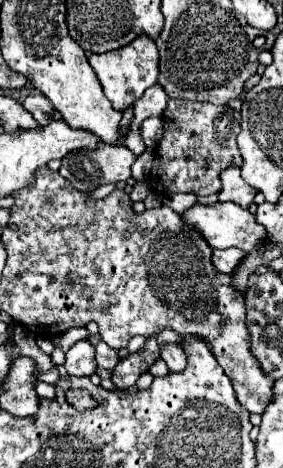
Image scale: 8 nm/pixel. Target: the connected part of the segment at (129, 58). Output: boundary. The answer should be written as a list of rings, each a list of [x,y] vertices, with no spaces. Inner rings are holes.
[[[137,36],[137,40],[133,40],[131,44],[119,48],[119,50],[113,50],[113,52],[93,54],[89,58],[89,64],[93,66],[97,78],[103,86],[105,96],[109,98],[113,108],[119,112],[123,112],[137,98],[141,98],[143,92],[147,88],[151,88],[159,76],[159,52],[157,52],[155,42],[149,36]]]

